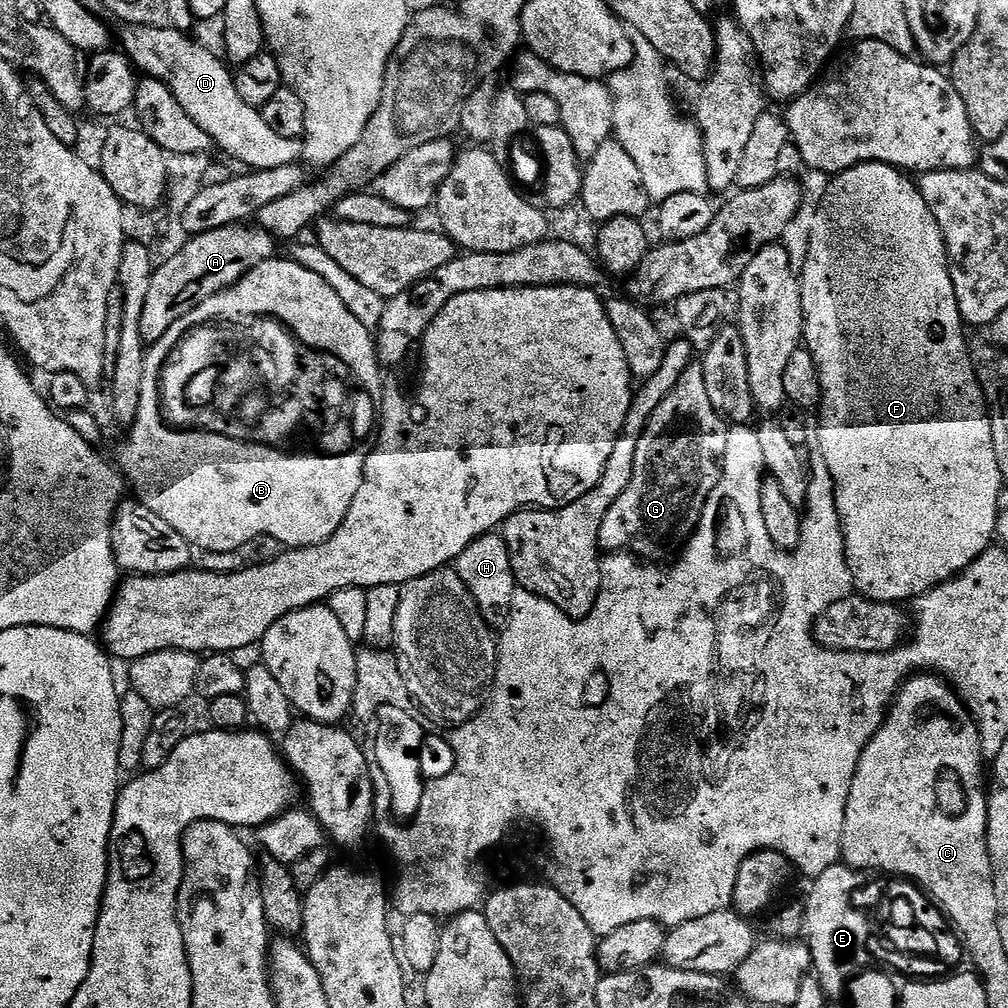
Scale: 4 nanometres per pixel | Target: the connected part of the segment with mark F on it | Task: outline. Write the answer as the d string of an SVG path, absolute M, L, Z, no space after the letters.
M859 164L833 175L831 177L832 185L825 190L824 197L820 200L820 209L817 210L816 217L812 220L812 233L808 236L808 253L804 256L804 269L801 267L798 272L802 314L804 315L802 344L809 354L813 356L814 366L816 367L820 383L820 401L818 405L818 412L820 412L820 437L818 437L818 443L822 458L826 458L826 470L830 470L830 478L834 478L834 494L836 495L838 514L842 522L844 549L848 559L848 569L852 575L852 586L859 595L866 597L868 600L877 600L883 604L895 604L897 606L903 605L905 603L903 600L912 600L915 596L923 598L933 588L946 583L952 577L959 576L988 548L993 547L994 541L997 539L996 524L1002 511L1000 495L1006 492L1006 485L1002 482L1001 471L998 470L998 460L994 455L994 430L992 429L992 420L988 416L988 399L984 396L984 391L978 382L976 371L972 365L969 337L964 337L966 325L964 319L960 316L958 298L954 294L954 282L948 269L948 251L946 250L944 235L934 218L934 214L930 214L930 206L926 206L926 198L922 198L919 187L913 181L911 184L907 179L911 180L901 169L893 168L890 164Z

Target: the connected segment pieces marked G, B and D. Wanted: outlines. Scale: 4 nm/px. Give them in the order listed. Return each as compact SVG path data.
M693 362L689 364L686 370L682 370L682 378L678 378L678 382L674 382L674 390L670 390L670 394L666 394L666 398L662 398L662 406L658 406L658 410L654 410L654 414L638 442L638 454L634 454L634 470L630 474L630 486L626 486L626 490L622 490L622 494L618 494L618 502L614 502L614 506L610 506L610 510L606 510L606 518L602 518L602 530L600 531L601 549L627 550L637 558L647 558L652 562L659 561L659 556L664 556L667 552L674 551L673 553L675 553L687 541L688 537L695 532L702 510L706 506L714 486L718 486L724 455L726 454L728 430L729 425L720 417L718 410L714 410L714 406L710 402L710 394L706 391L703 363Z
M273 258L254 266L239 282L224 288L217 296L206 298L190 314L183 316L158 343L151 345L144 354L142 370L142 398L138 398L138 414L127 429L128 441L120 448L120 464L118 468L126 477L127 483L137 488L135 499L146 506L146 510L154 510L162 522L174 526L182 538L192 545L193 549L204 552L236 552L243 544L256 540L259 536L269 536L272 540L284 544L285 549L305 548L326 542L342 526L346 514L350 510L350 502L354 502L354 494L358 494L358 486L362 486L364 459L368 457L370 440L368 436L360 436L360 447L352 446L352 450L334 450L334 454L318 452L318 450L282 450L276 440L262 440L256 434L268 414L280 410L292 396L284 396L284 400L272 400L270 410L264 410L264 404L252 400L244 402L246 392L258 384L254 382L254 374L246 372L232 330L222 332L222 352L216 354L216 348L210 346L206 332L192 332L190 326L202 322L214 314L220 316L236 316L242 314L242 320L268 318L276 322L276 306L286 306L286 316L294 318L294 326L298 328L294 334L298 340L304 336L312 336L312 344L338 352L350 374L365 386L370 400L379 401L382 395L382 365L376 358L376 342L373 333L350 310L346 310L346 302L330 290L330 286L314 270L306 270L297 260L291 258Z
M171 26L126 28L122 45L124 55L145 77L161 80L170 86L174 98L182 102L182 110L186 110L186 114L190 114L190 118L210 134L217 149L221 148L234 159L241 160L248 170L277 168L295 164L301 159L301 141L274 134L274 130L266 126L266 118L262 118L260 108L248 105L238 94L233 69L210 49L195 44L187 31Z

